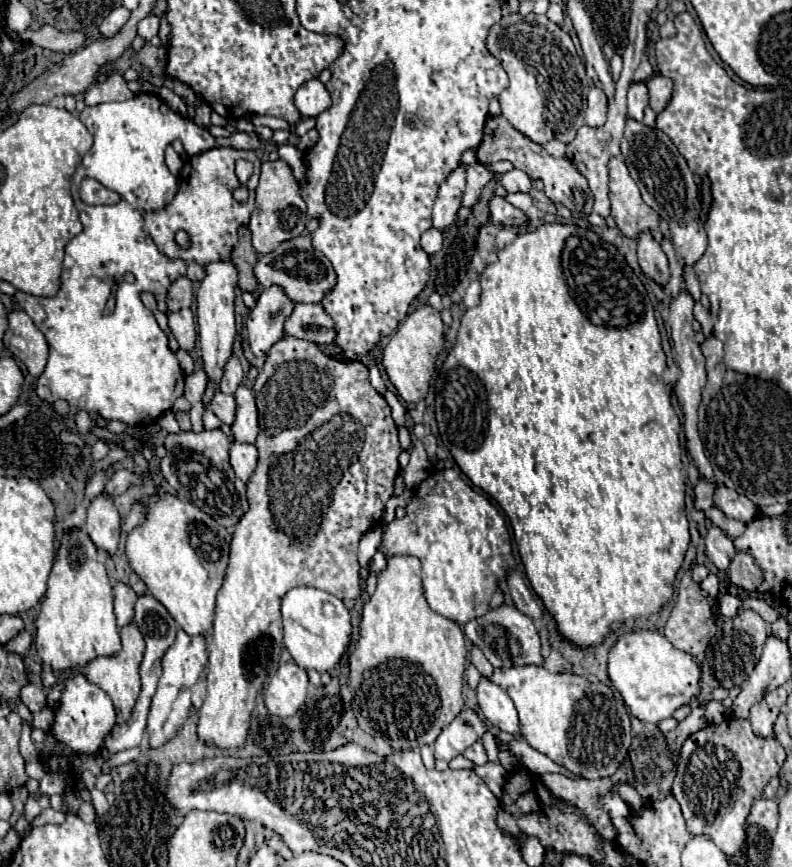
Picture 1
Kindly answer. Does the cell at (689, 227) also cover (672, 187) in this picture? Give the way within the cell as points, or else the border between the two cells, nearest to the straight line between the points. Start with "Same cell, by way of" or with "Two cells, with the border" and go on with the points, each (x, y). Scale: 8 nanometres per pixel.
Same cell, by way of (684, 220)

